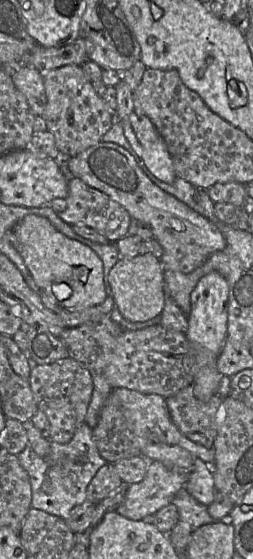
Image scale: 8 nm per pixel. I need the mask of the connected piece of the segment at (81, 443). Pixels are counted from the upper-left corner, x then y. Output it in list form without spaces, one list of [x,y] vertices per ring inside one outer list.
[[[84,422],[76,429],[72,439],[68,443],[51,442],[50,452],[45,457],[38,456],[29,444],[17,457],[29,476],[32,490],[31,507],[43,510],[64,520],[69,516],[73,507],[86,501],[88,484],[97,471],[107,463],[97,450],[92,436],[92,428]]]

